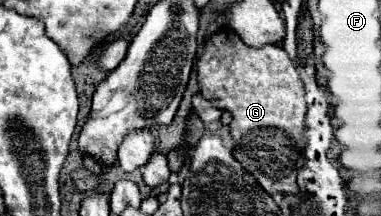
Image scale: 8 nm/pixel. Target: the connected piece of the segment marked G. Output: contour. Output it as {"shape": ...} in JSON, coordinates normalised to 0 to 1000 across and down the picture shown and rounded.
{"shape":[[[580,130],[570,157],[559,157],[533,222],[533,259],[517,287],[517,361],[528,398],[528,435],[538,454],[564,454],[570,491],[585,509],[601,509],[612,528],[612,565],[601,574],[606,630],[617,648],[617,731],[633,750],[633,769],[669,815],[669,833],[701,880],[701,889],[780,889],[774,815],[785,769],[795,769],[795,528],[801,528],[801,472],[795,472],[795,389],[785,380],[785,343],[769,306],[769,287],[753,269],[753,241],[732,213],[690,213],[690,222],[659,222],[638,204],[638,185],[612,157],[601,130]]]}

